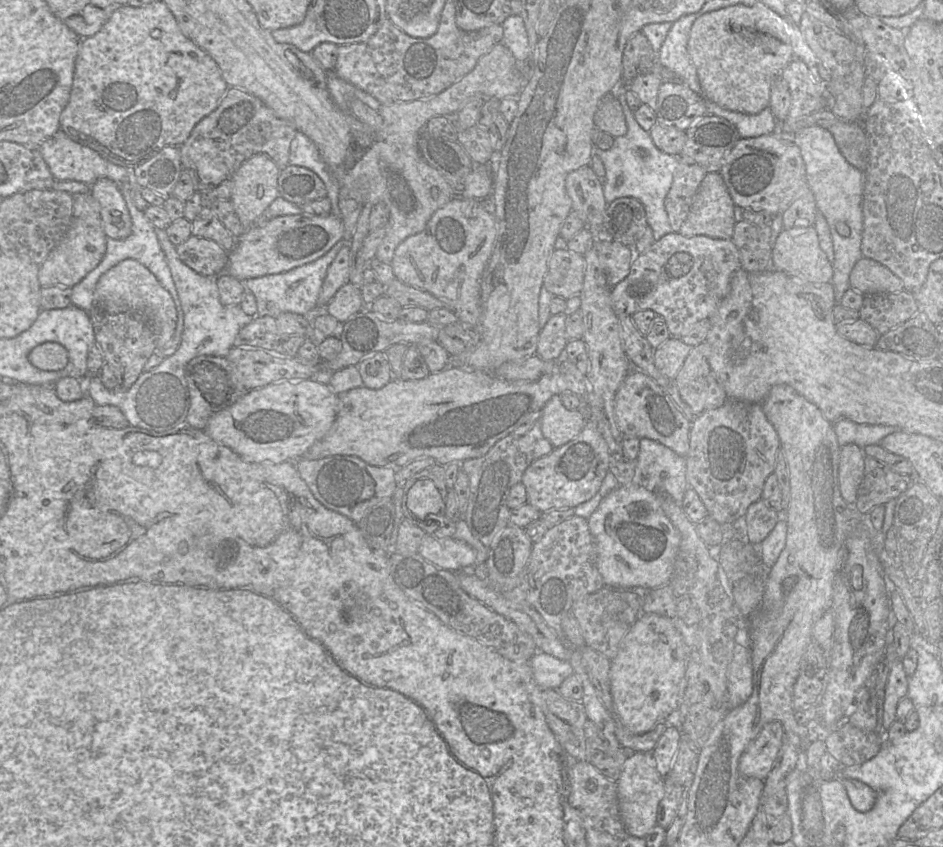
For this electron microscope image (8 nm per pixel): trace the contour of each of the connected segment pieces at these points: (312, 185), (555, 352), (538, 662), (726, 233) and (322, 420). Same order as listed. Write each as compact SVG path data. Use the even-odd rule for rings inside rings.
M291 164L280 171L278 191L284 199L297 205L327 196L325 184L316 173Z
M564 313L552 315L542 327L536 355L546 361L557 361L563 358L568 342L566 334L567 315Z
M536 652L530 660L533 677L542 688L558 688L574 673L573 667L566 660L560 660L545 652Z
M710 172L701 182L678 233L731 239L737 214L743 210L734 204L720 173Z
M312 379L284 380L248 391L231 406L213 415L204 431L215 442L228 447L244 460L254 463L296 461L331 429L338 413L338 395L329 385Z

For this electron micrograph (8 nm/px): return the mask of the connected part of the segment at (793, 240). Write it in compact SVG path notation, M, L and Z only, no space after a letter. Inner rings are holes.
M815 226L783 229L772 245L770 269L815 284L833 278L832 261L820 247Z

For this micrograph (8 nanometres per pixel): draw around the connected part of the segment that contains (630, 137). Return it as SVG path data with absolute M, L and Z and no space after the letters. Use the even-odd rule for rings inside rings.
M624 95L616 97L621 103L627 123L627 132L622 136L614 137L609 149L597 149L595 152L601 159L605 168L602 178L603 193L609 204L619 197L634 197L644 206L647 224L653 231L657 241L663 236L673 233L665 209L665 198L671 188L675 170L679 164L678 155L669 154L659 150L654 144L649 131L644 130L634 118L634 110L625 102Z

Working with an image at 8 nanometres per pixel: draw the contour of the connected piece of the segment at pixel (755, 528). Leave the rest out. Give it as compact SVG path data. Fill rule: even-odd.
M763 499L754 502L745 514L747 540L755 545L762 542L779 520L779 512Z

